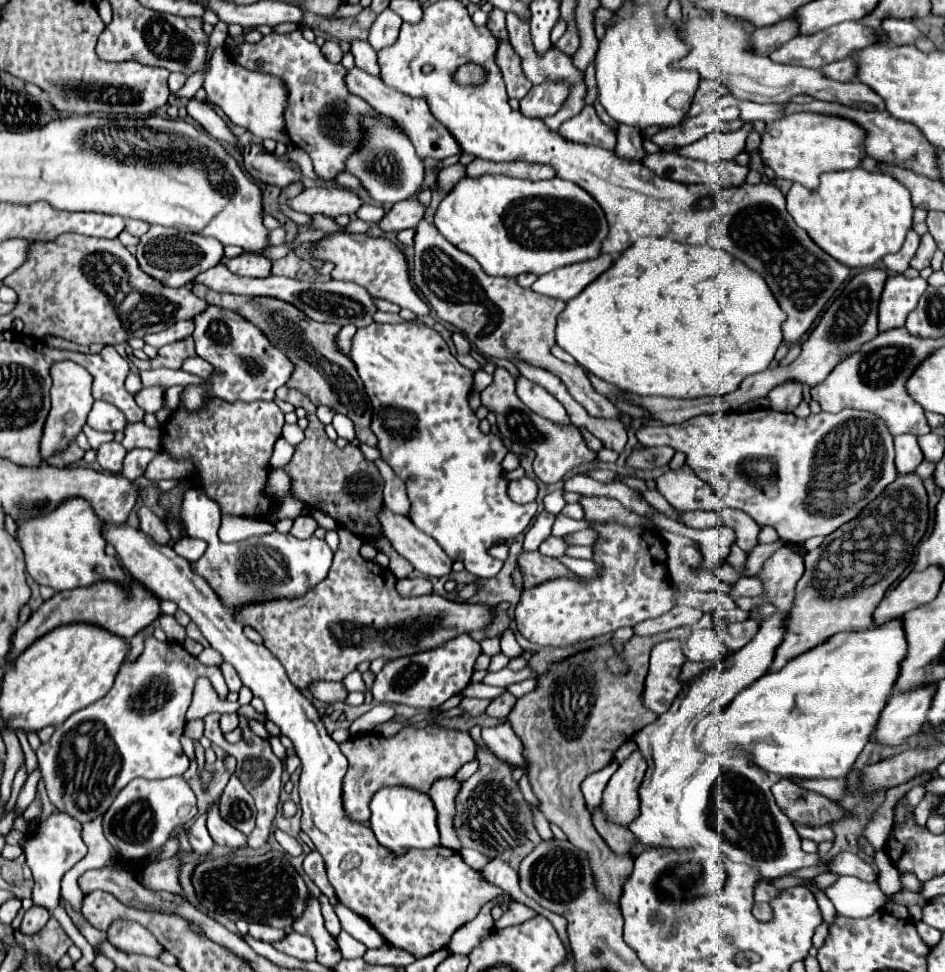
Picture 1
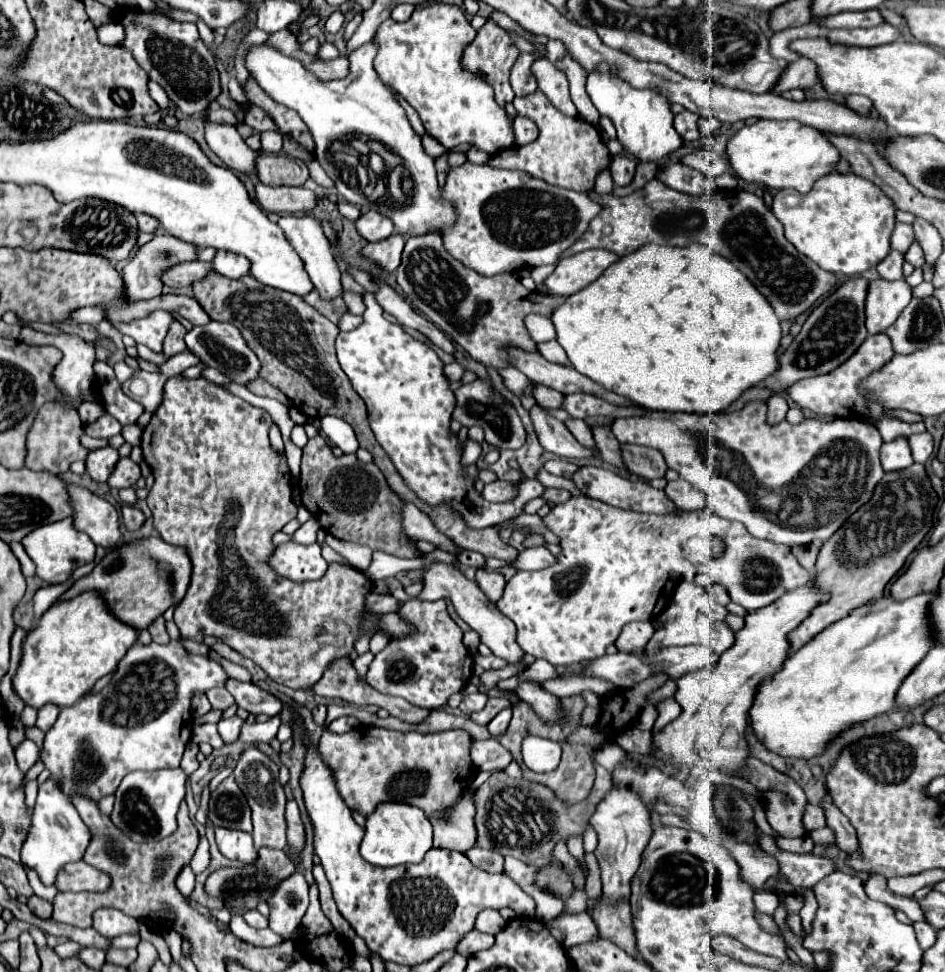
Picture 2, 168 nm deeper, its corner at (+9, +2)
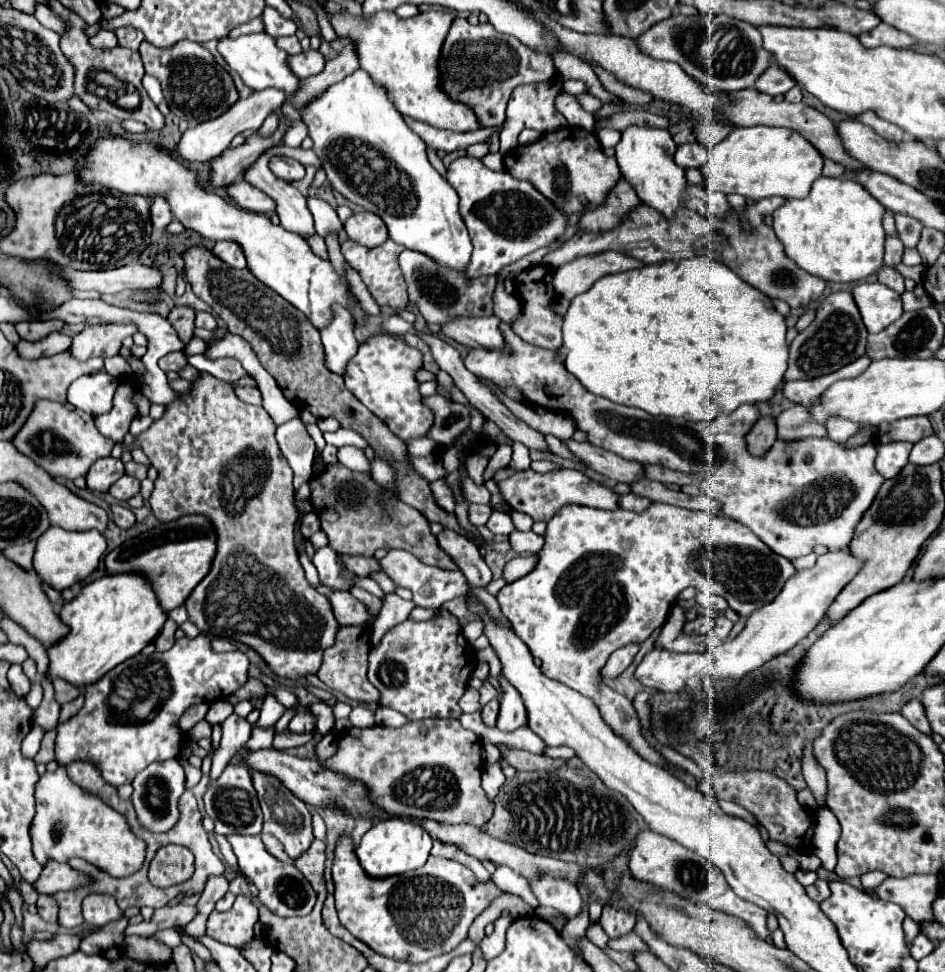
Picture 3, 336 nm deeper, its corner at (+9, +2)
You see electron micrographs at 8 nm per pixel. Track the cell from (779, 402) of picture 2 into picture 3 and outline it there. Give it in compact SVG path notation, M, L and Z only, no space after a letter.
M762 416L754 428L750 430L750 434L746 436L748 442L748 450L752 454L762 454L766 452L776 440L776 418L774 416Z

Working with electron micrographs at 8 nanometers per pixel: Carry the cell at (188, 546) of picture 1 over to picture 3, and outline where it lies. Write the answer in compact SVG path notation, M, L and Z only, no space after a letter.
M186 516L174 522L160 524L136 538L126 540L122 546L114 548L106 554L104 566L106 574L122 574L122 572L138 572L142 574L160 602L164 612L170 612L184 604L192 588L208 574L210 562L216 552L216 534L212 524L202 516Z

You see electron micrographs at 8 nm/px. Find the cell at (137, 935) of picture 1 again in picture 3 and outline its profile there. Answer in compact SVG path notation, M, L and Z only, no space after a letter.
M88 894L82 904L82 914L90 928L102 928L122 918L122 910L108 894Z

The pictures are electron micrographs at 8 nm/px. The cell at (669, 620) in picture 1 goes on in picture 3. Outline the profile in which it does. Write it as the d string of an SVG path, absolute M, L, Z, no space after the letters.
M632 642L632 646L622 646L620 650L614 650L606 662L606 666L602 668L602 676L610 676L616 678L622 670L626 670L632 662L632 658L636 656L636 652L640 650L640 646L636 646L636 642Z

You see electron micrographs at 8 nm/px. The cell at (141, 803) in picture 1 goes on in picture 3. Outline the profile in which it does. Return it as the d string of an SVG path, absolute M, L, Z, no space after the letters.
M164 760L164 762L154 762L152 766L148 766L146 770L142 770L134 782L132 782L132 804L138 816L138 822L142 824L142 828L152 830L154 834L162 834L164 830L172 830L172 826L176 826L178 818L180 818L180 810L178 810L178 798L182 796L182 792L186 790L186 776L184 776L184 768L178 764L178 760Z

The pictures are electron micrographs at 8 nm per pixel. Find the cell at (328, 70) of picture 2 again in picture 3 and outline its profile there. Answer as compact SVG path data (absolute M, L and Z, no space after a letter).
M308 50L308 52L300 52L296 56L288 56L288 64L298 78L310 78L324 70L326 60L318 50Z

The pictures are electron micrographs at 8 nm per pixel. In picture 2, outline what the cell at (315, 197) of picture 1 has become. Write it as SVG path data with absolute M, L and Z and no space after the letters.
M256 182L256 202L264 212L276 214L294 214L302 210L312 210L316 206L316 194L308 188L288 188L288 186L266 186Z

